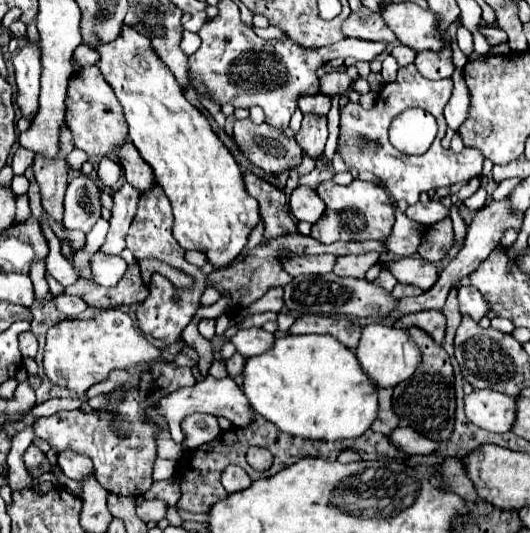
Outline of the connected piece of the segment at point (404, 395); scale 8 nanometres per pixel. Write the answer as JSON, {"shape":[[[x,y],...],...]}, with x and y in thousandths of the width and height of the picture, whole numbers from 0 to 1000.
{"shape":[[[775,614],[768,617],[775,636],[791,647],[798,659],[798,677],[787,689],[787,696],[760,719],[745,726],[742,737],[742,771],[764,786],[783,809],[794,816],[817,824],[817,827],[843,827],[851,820],[851,809],[858,801],[858,704],[855,704],[855,685],[847,677],[843,659],[825,647],[798,617]]]}

